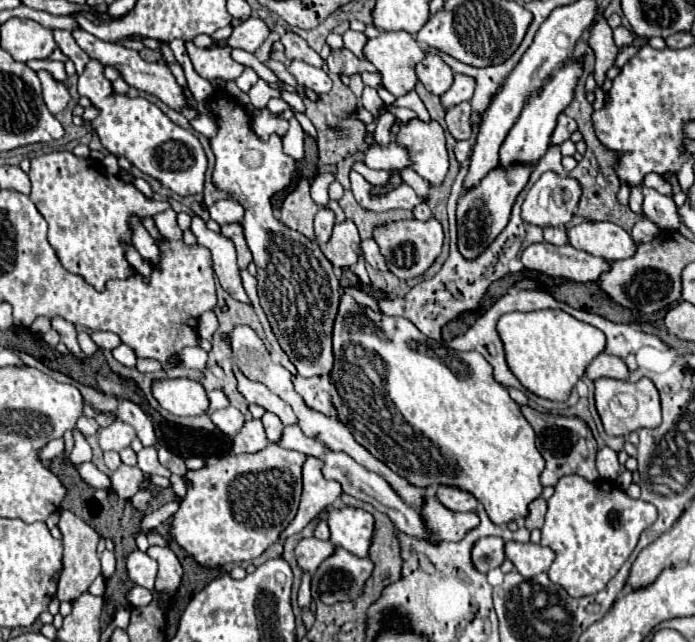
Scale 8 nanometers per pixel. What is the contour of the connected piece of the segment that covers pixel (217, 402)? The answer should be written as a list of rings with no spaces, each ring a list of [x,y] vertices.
[[[215,389],[215,391],[211,391],[211,393],[209,393],[209,401],[211,401],[211,407],[209,407],[209,411],[211,411],[211,413],[229,405],[227,395],[225,395],[223,391],[219,391],[219,389]]]

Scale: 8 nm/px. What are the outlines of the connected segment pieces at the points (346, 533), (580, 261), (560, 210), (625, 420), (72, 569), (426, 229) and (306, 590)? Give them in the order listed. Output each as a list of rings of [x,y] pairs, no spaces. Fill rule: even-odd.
[[[337,507],[329,513],[331,543],[357,557],[369,557],[375,519],[371,513],[355,507]]]
[[[547,241],[529,245],[523,251],[521,261],[531,271],[541,271],[549,277],[565,277],[577,283],[597,281],[597,277],[601,277],[601,273],[607,273],[611,265],[603,257],[589,255],[571,245],[557,247]]]
[[[547,171],[529,189],[521,217],[525,223],[539,227],[567,225],[581,199],[581,183],[573,177],[561,177],[555,171]]]
[[[641,377],[639,381],[621,381],[621,379],[597,379],[595,381],[595,401],[597,401],[597,411],[603,421],[605,433],[615,435],[615,437],[625,437],[633,431],[639,429],[653,429],[661,425],[661,403],[659,403],[659,393],[653,381],[647,377]]]
[[[61,511],[59,529],[63,533],[65,551],[63,551],[63,571],[61,571],[61,579],[59,579],[55,597],[59,601],[75,601],[83,591],[87,591],[87,587],[93,583],[93,579],[101,573],[101,565],[99,565],[99,557],[97,557],[99,535],[93,527],[89,527],[81,517],[77,517],[71,511]]]
[[[437,219],[429,221],[397,221],[387,227],[377,227],[375,229],[375,241],[381,249],[381,255],[387,259],[387,267],[393,275],[399,279],[413,279],[423,275],[433,261],[439,257],[443,249],[443,227]]]
[[[304,572],[301,585],[298,591],[298,605],[301,609],[305,609],[305,607],[309,607],[311,603],[311,577],[310,574]]]

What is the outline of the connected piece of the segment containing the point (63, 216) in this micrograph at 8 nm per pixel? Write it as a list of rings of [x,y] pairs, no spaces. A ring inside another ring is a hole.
[[[55,151],[49,155],[35,157],[31,161],[29,177],[33,183],[31,201],[49,223],[49,243],[57,251],[63,267],[71,273],[85,277],[85,281],[91,283],[95,289],[103,289],[109,279],[127,279],[133,273],[131,265],[125,259],[125,243],[131,243],[131,231],[127,227],[129,215],[139,215],[143,219],[171,207],[169,201],[147,199],[133,185],[125,185],[119,177],[109,175],[101,161],[81,159],[69,151]]]

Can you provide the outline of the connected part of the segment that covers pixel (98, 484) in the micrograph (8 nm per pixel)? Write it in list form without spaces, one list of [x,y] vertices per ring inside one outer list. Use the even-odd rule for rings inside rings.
[[[83,463],[83,465],[77,465],[77,471],[79,475],[83,477],[83,481],[87,485],[91,485],[93,489],[109,489],[111,487],[111,479],[109,475],[105,475],[103,471],[99,471],[95,465],[91,463]]]

